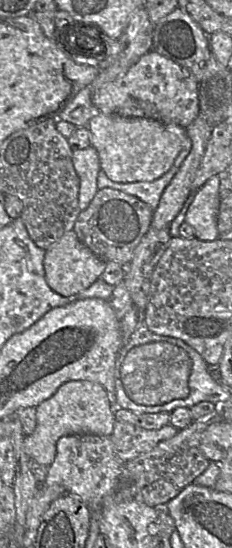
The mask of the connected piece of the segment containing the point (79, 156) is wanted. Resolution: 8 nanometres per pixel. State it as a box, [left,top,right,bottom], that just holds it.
[72,146,101,211]

